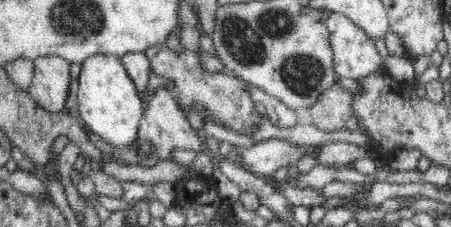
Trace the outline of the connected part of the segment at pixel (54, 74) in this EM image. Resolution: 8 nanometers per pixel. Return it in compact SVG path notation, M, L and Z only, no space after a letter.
M38 56L33 62L34 70L29 95L47 111L66 111L64 104L70 84L70 64L56 56Z

